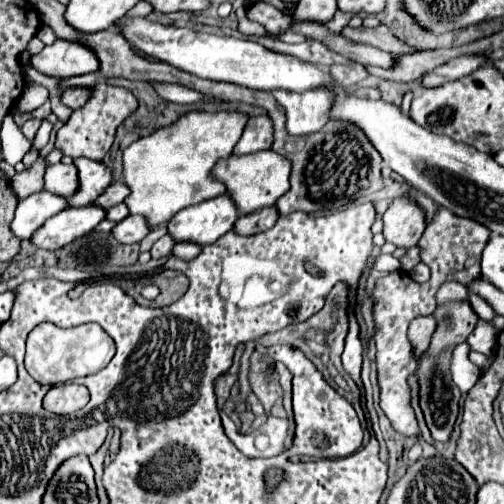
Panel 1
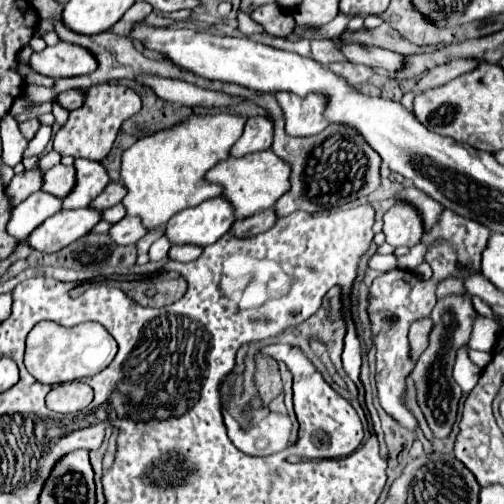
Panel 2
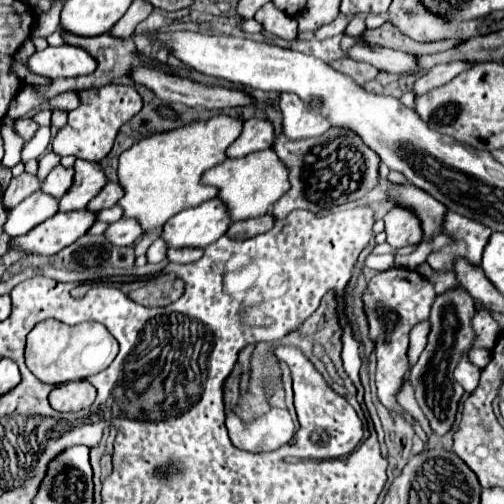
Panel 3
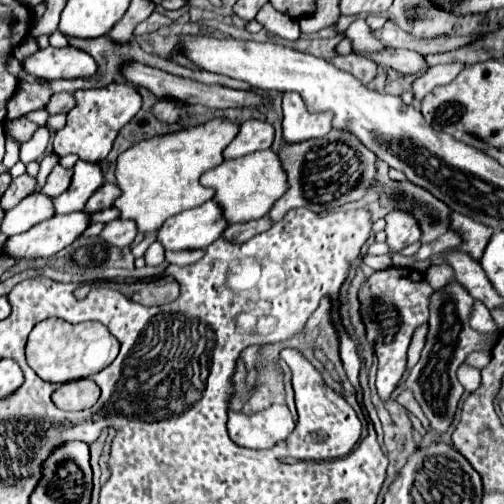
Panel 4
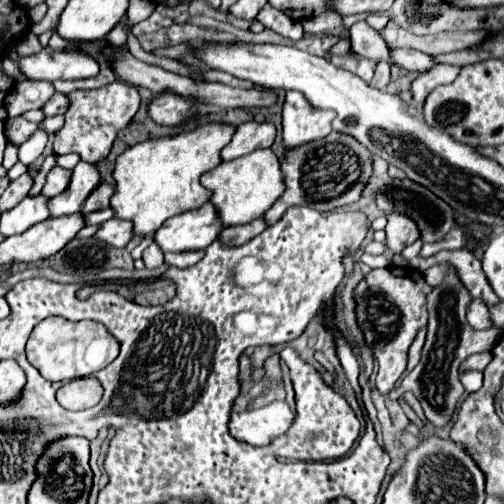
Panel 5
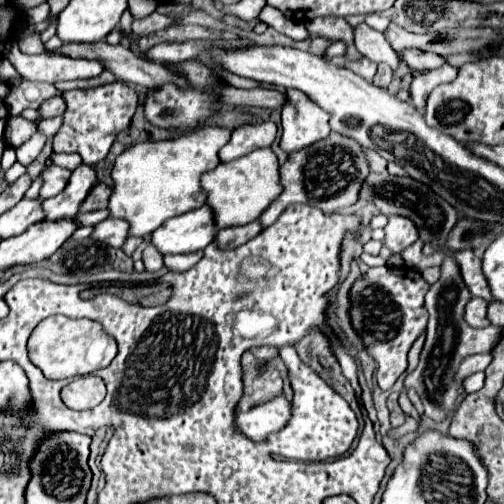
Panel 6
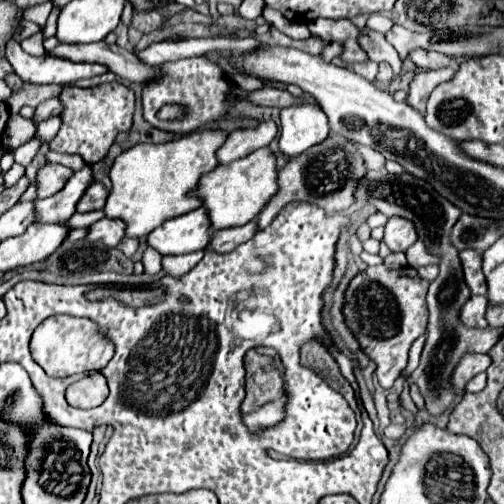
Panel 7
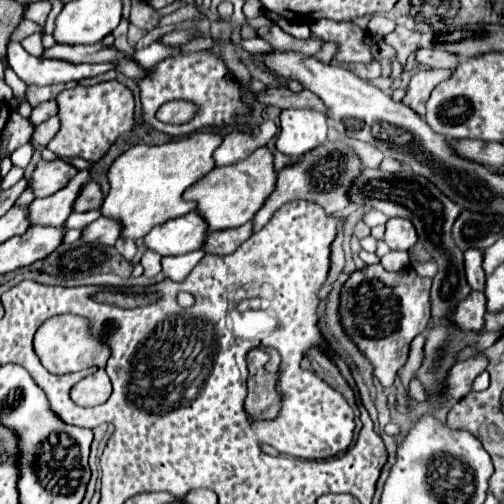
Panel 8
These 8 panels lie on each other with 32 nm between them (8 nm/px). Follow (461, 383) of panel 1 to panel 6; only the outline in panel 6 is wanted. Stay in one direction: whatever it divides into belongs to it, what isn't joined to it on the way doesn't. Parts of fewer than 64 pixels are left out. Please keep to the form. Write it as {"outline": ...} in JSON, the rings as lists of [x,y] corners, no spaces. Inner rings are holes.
{"outline":[[[474,372],[474,374],[466,376],[462,384],[464,384],[464,390],[466,390],[466,392],[476,392],[476,390],[480,390],[480,388],[484,386],[484,372]]]}

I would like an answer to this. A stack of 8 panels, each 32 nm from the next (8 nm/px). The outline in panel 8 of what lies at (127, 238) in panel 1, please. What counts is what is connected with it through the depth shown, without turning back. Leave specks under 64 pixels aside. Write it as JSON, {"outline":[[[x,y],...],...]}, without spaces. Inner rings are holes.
{"outline":[[[102,216],[102,218],[98,218],[96,222],[92,222],[90,226],[84,228],[82,240],[114,246],[116,240],[120,238],[120,234],[122,234],[122,224],[116,222],[116,220],[110,220],[110,218]]]}

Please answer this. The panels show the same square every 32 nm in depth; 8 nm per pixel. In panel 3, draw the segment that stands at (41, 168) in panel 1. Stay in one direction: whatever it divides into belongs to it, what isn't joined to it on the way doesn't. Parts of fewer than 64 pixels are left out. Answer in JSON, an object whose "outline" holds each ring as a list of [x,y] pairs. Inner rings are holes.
{"outline":[[[20,174],[16,178],[12,178],[12,184],[6,188],[4,192],[4,204],[6,208],[14,208],[18,206],[24,198],[28,198],[30,194],[34,194],[36,190],[40,190],[40,180],[36,174]]]}

